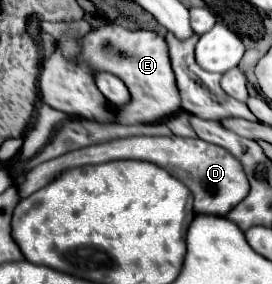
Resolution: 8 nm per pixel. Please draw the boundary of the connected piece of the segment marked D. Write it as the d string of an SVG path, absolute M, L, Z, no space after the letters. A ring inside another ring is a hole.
M126 137L126 139L114 139L108 143L100 145L90 145L84 149L70 151L66 155L60 155L52 161L46 161L38 167L34 167L28 175L26 181L18 187L20 197L28 197L36 193L38 189L46 187L50 181L54 181L60 173L72 169L72 167L82 167L82 165L94 165L94 163L106 163L114 159L140 159L154 163L162 169L166 169L172 177L182 181L194 195L194 211L196 213L208 213L208 215L220 215L224 217L228 211L232 211L246 195L248 195L248 179L244 175L244 169L238 159L234 159L226 149L206 143L202 139L188 139L188 137Z

